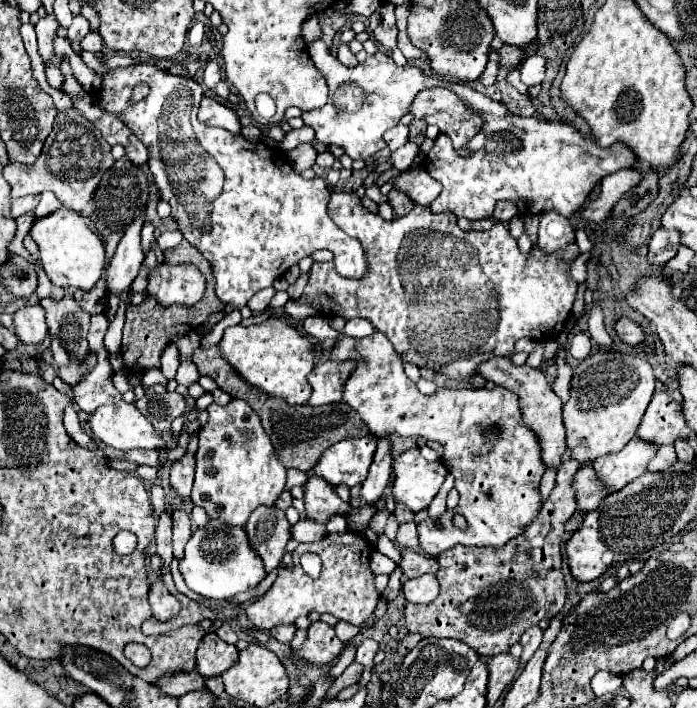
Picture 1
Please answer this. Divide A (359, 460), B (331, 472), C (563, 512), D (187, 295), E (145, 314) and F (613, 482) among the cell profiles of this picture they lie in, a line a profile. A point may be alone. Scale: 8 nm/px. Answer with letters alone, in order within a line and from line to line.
A B
C
D
E
F

